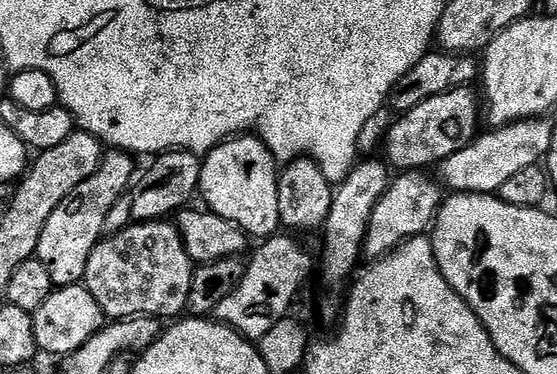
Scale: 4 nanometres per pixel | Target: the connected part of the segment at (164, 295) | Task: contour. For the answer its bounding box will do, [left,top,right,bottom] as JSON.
[82,221,195,322]

